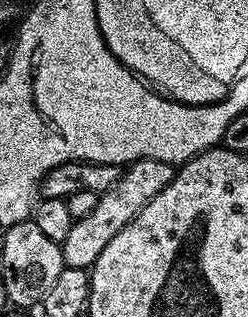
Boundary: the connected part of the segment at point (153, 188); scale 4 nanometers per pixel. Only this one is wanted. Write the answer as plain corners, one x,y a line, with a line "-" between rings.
140,159
134,163
128,164
122,170
121,179
111,185
99,196
95,209
92,213
87,213
87,217
74,221
71,225
71,233
67,233
67,241
61,244
61,252
65,258
67,267
92,268
93,262
107,249
107,244
123,225
127,225
141,212
167,185
171,185
175,174
174,164
167,161
155,161
154,159

